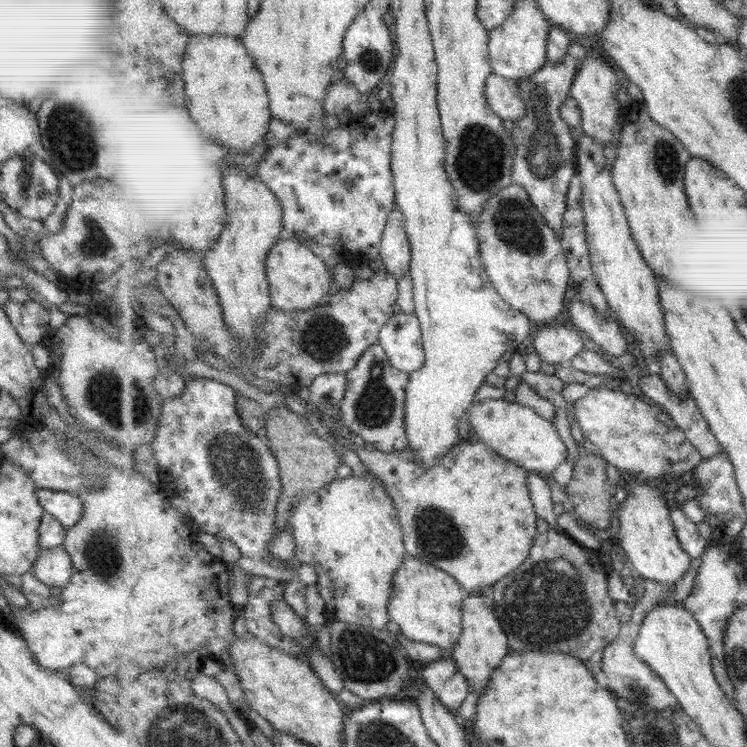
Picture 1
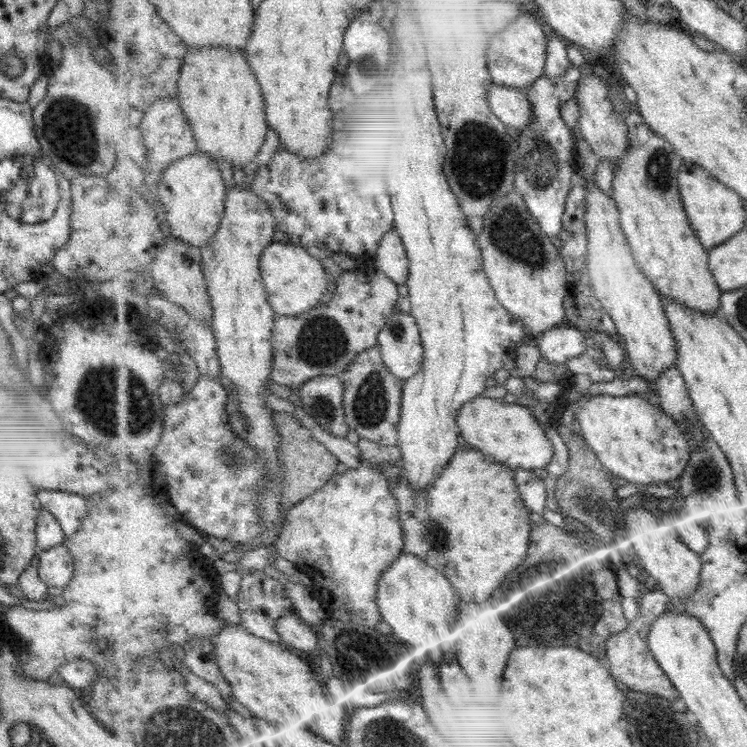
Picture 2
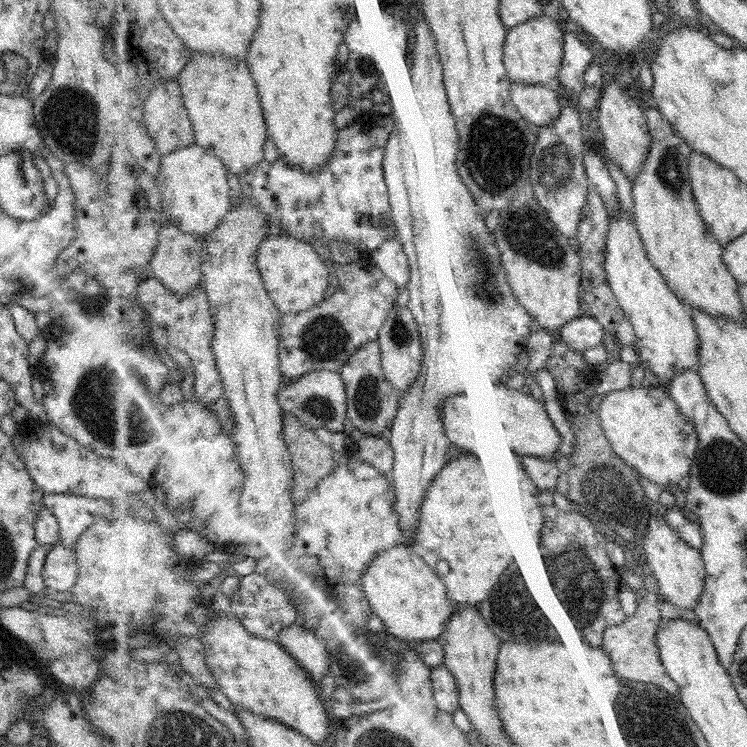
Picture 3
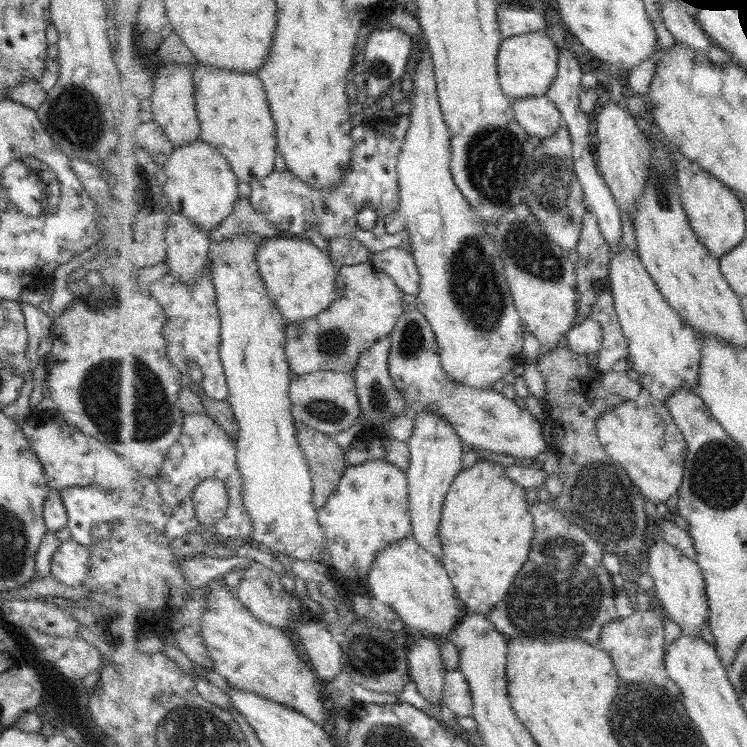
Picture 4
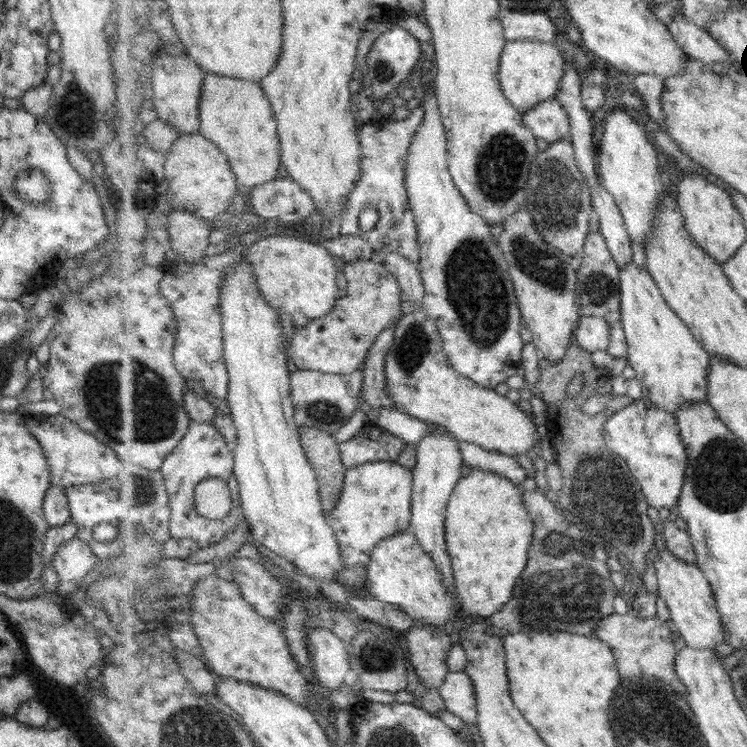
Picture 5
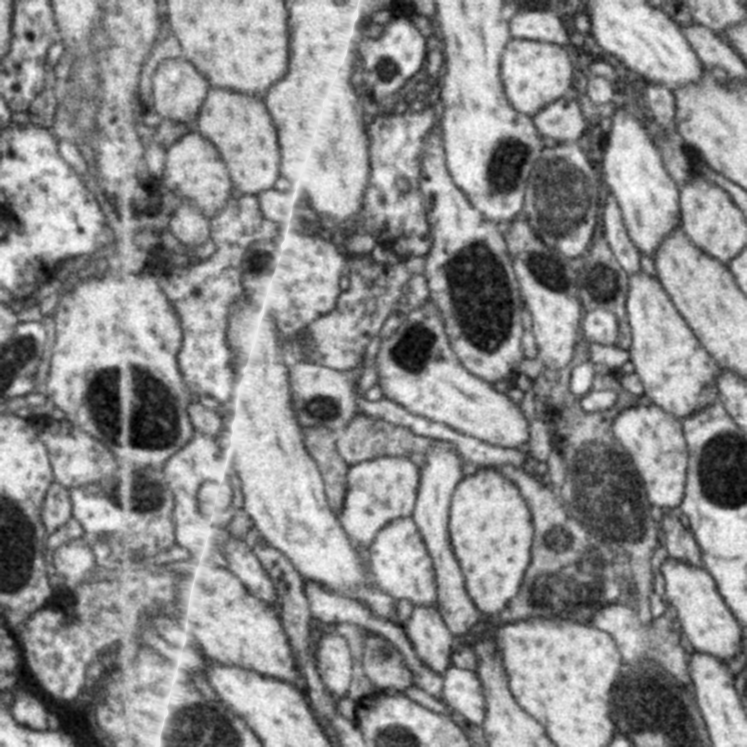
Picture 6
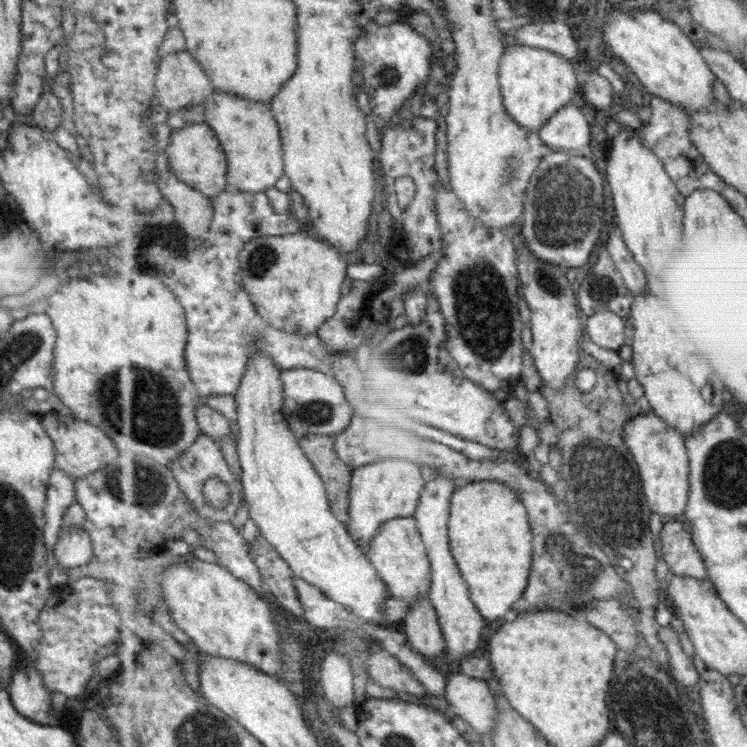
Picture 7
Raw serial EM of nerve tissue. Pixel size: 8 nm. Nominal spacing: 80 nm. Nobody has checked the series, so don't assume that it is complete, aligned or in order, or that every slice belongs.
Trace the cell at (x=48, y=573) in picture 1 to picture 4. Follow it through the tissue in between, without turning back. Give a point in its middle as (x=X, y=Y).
(x=70, y=562)

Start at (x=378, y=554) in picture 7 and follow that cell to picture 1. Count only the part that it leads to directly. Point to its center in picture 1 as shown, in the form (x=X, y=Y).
(x=427, y=604)

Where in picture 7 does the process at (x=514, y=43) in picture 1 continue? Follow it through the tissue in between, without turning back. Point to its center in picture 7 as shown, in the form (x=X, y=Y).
(x=536, y=84)

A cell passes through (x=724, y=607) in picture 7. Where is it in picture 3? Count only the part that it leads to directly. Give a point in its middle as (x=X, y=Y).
(x=681, y=573)

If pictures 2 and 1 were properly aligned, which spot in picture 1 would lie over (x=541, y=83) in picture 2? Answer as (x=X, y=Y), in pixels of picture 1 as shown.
(x=546, y=81)

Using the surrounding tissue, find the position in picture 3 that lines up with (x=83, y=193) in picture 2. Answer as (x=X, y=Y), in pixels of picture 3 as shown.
(x=80, y=190)

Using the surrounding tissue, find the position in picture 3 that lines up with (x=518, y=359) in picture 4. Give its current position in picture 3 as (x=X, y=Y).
(x=525, y=352)

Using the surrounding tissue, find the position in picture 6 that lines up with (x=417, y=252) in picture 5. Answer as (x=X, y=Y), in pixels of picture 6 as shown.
(x=418, y=247)

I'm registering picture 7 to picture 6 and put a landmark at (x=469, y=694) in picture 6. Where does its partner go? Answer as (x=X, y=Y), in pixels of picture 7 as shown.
(x=468, y=699)

